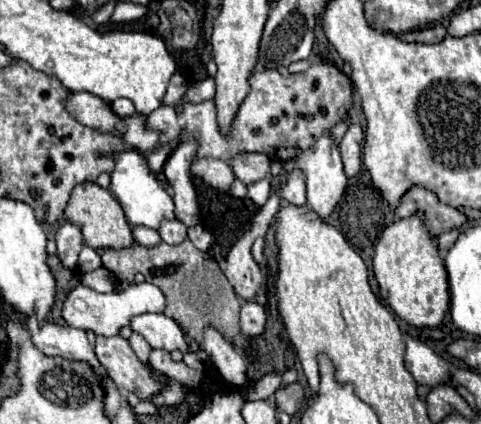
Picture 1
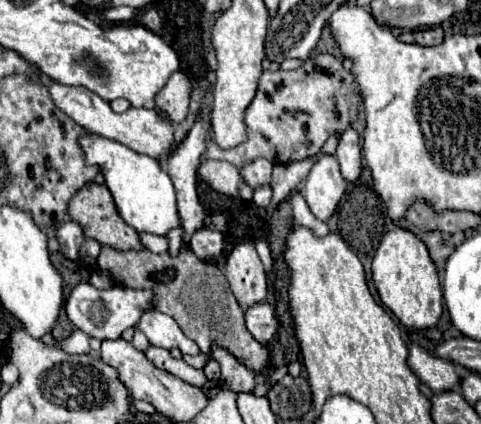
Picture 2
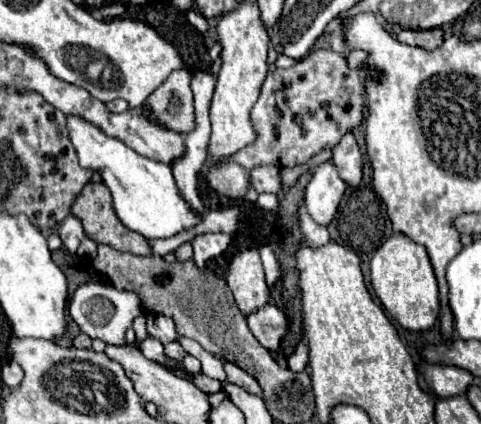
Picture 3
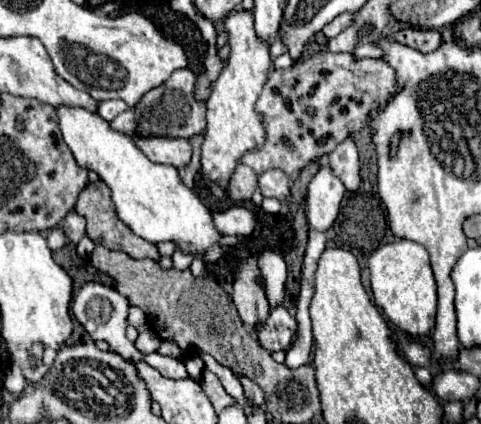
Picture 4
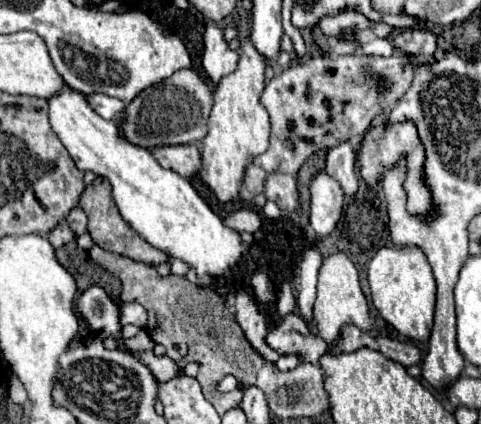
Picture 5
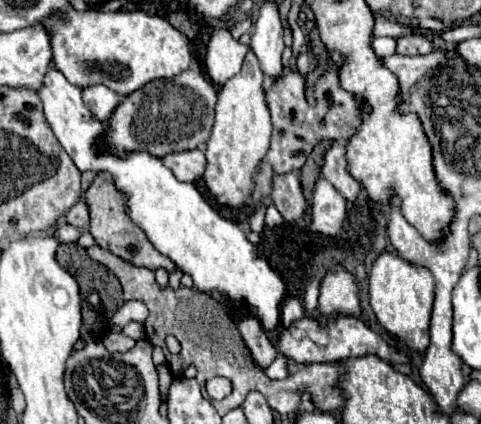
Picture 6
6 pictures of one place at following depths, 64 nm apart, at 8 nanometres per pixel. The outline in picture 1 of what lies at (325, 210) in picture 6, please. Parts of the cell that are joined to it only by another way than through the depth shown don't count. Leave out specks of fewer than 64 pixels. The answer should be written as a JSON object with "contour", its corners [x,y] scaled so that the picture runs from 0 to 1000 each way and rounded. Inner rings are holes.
{"contour":[[[678,307],[665,321],[665,330],[657,330],[657,340],[640,358],[628,358],[615,373],[615,392],[636,415],[640,481],[644,481],[644,491],[657,495],[669,514],[682,514],[686,500],[694,495],[694,486],[703,481],[703,472],[711,467],[711,458],[717,458],[723,443],[723,420],[715,410],[715,396],[711,396],[711,373],[707,373],[703,344],[690,335],[690,316]]]}

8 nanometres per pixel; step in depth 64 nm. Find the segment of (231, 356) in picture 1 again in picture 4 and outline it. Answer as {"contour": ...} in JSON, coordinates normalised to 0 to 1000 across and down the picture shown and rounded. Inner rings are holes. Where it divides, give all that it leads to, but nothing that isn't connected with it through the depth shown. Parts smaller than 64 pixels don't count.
{"contour":[[[495,887],[495,896],[499,896],[499,906],[507,910],[511,939],[516,939],[528,958],[549,962],[549,925],[545,925],[545,915],[541,915],[536,906],[528,906],[524,896],[516,896],[511,887]]]}

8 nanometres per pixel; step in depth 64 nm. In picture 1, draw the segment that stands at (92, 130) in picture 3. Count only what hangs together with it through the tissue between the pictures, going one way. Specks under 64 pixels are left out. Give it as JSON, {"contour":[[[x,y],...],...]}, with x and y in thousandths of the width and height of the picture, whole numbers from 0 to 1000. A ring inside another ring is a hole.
{"contour":[[[249,358],[241,363],[241,396],[233,406],[233,439],[229,448],[237,453],[241,472],[258,491],[258,505],[274,533],[308,533],[308,538],[328,538],[337,519],[358,519],[362,514],[362,476],[353,462],[353,439],[337,434],[324,410],[308,401],[304,377],[287,358]]]}

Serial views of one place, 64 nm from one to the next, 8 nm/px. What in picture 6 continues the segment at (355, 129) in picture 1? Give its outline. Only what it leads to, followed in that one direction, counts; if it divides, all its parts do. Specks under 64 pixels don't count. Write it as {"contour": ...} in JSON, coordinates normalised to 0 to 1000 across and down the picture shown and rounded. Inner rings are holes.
{"contour":[[[690,340],[690,349],[678,358],[678,373],[674,373],[669,415],[678,425],[686,425],[723,476],[740,472],[740,462],[748,453],[748,429],[740,420],[732,420],[723,406],[719,340]]]}

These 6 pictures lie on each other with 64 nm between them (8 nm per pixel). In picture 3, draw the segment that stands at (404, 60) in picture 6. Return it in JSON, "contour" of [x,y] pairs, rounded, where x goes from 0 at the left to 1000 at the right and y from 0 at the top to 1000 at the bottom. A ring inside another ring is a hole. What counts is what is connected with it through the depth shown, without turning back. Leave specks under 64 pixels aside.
{"contour":[[[649,118],[615,156],[599,165],[574,160],[570,170],[553,179],[545,212],[541,212],[541,231],[532,236],[520,264],[524,297],[532,302],[532,330],[516,340],[511,349],[503,349],[499,358],[482,363],[474,377],[516,401],[541,387],[570,387],[578,396],[603,396],[603,392],[636,382],[640,373],[649,373],[678,344],[686,349],[699,344],[723,307],[732,307],[736,297],[753,288],[753,259],[761,250],[761,212],[753,203],[753,184],[765,175],[773,170],[761,160],[740,160],[740,165],[723,160],[719,137],[690,118]]]}

